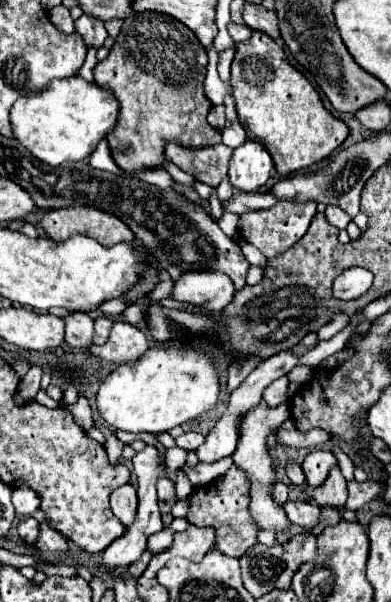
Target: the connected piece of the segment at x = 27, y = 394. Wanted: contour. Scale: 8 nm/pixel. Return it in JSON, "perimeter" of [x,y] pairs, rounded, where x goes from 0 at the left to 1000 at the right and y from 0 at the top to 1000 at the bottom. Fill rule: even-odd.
{"perimeter":[[[77,611],[72,615],[72,621],[46,638],[46,654],[56,658],[56,664],[66,664],[66,668],[87,664],[87,658],[102,648],[102,628],[107,628],[107,611]]]}

